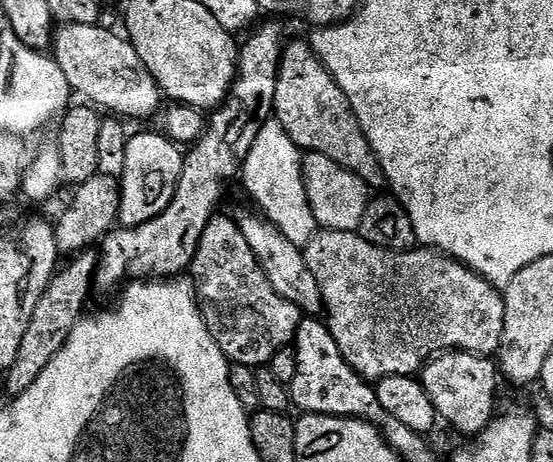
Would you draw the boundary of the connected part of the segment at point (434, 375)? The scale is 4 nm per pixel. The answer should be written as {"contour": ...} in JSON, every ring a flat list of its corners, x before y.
{"contour":[[465,350,442,352,430,358,419,371,420,384,427,392,427,396,431,396,431,404,435,404,440,421,442,423,450,422,459,433,473,434,472,436,480,436,498,413,497,378,499,382,499,366,492,357,483,354,469,354]]}

